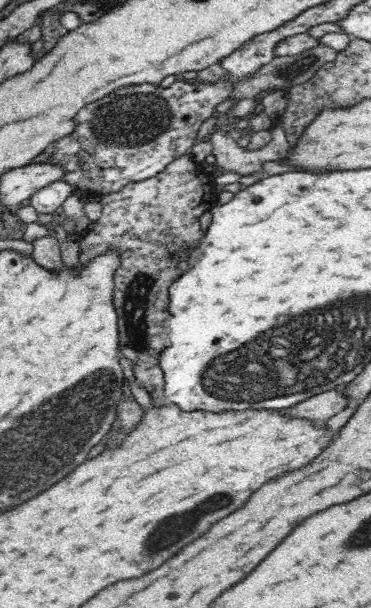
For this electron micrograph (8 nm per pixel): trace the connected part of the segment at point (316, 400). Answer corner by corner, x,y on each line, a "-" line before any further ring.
334,389
309,397
288,408
285,412
280,410
280,414
288,414
292,418
306,418
315,422
324,422
340,413
348,405
353,405
350,403
350,398
346,394
342,394
340,389

